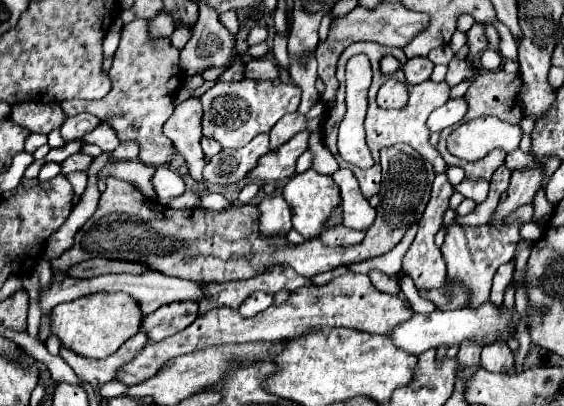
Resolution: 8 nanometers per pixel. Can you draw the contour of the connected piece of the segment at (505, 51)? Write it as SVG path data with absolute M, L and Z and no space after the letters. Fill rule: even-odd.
M495 26L500 35L500 44L499 44L499 52L502 57L508 60L513 60L518 62L517 55L517 46L515 39L510 33L510 30L506 26Z

